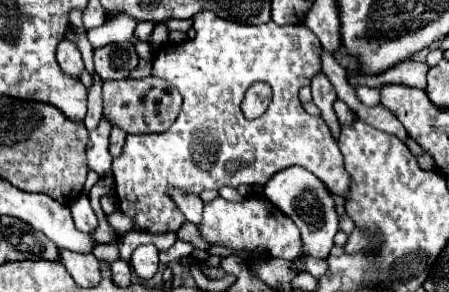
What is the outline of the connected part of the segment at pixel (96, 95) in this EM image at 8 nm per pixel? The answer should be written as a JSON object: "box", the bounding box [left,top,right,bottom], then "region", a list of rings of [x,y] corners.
{"box":[85,75,101,131],"region":[[[95,75],[93,77],[93,87],[89,91],[89,105],[87,105],[87,115],[85,115],[85,127],[93,131],[99,121],[101,121],[101,79]]]}

